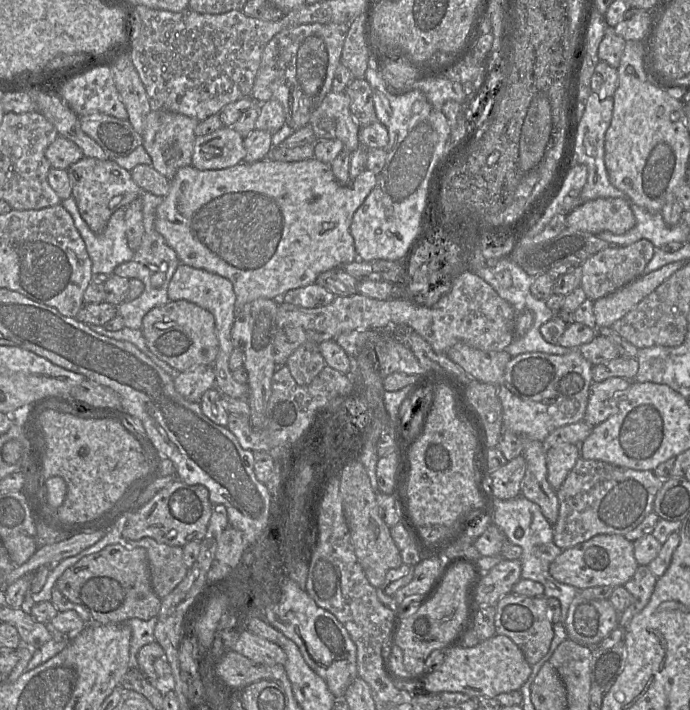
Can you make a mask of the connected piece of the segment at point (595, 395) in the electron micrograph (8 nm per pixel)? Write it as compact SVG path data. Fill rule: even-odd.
M611 377L602 382L593 382L589 389L589 398L584 421L596 426L618 411L619 400L627 391L631 380Z

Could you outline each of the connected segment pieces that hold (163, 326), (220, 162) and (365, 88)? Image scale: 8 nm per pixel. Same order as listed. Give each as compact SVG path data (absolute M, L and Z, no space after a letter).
M187 300L169 301L151 309L143 318L141 331L148 348L179 372L212 365L218 355L219 340L213 314Z
M232 127L196 137L191 165L198 170L220 170L244 161L244 138Z
M353 78L345 89L350 99L350 111L360 127L376 121L376 111L370 84L365 78Z

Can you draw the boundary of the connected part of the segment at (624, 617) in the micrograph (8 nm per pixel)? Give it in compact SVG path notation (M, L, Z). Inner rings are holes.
M639 565L633 577L624 587L633 597L632 604L619 615L618 626L626 629L632 618L648 604L655 588L657 577L647 565Z

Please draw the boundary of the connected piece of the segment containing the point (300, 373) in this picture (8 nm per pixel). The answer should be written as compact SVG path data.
M306 342L287 359L286 365L297 384L308 385L326 365L319 343Z

